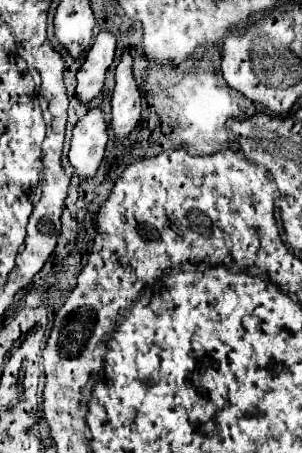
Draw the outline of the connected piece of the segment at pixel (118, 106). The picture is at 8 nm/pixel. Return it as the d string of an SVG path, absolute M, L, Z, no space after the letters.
M124 52L116 66L116 88L112 92L112 128L116 138L126 138L140 120L140 92L132 74L132 56Z

